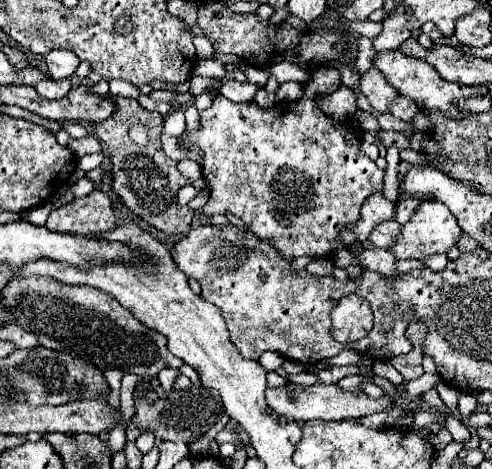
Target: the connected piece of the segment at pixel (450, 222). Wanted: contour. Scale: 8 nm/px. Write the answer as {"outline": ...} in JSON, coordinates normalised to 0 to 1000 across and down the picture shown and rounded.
{"outline":[[[860,429],[852,450],[843,454],[843,463],[819,480],[815,510],[795,531],[795,539],[803,539],[807,552],[835,552],[835,548],[860,552],[868,544],[900,544],[929,522],[937,501],[941,501],[941,493],[933,488],[929,467],[917,458],[917,450],[909,450],[909,441],[900,441],[900,433]]]}

